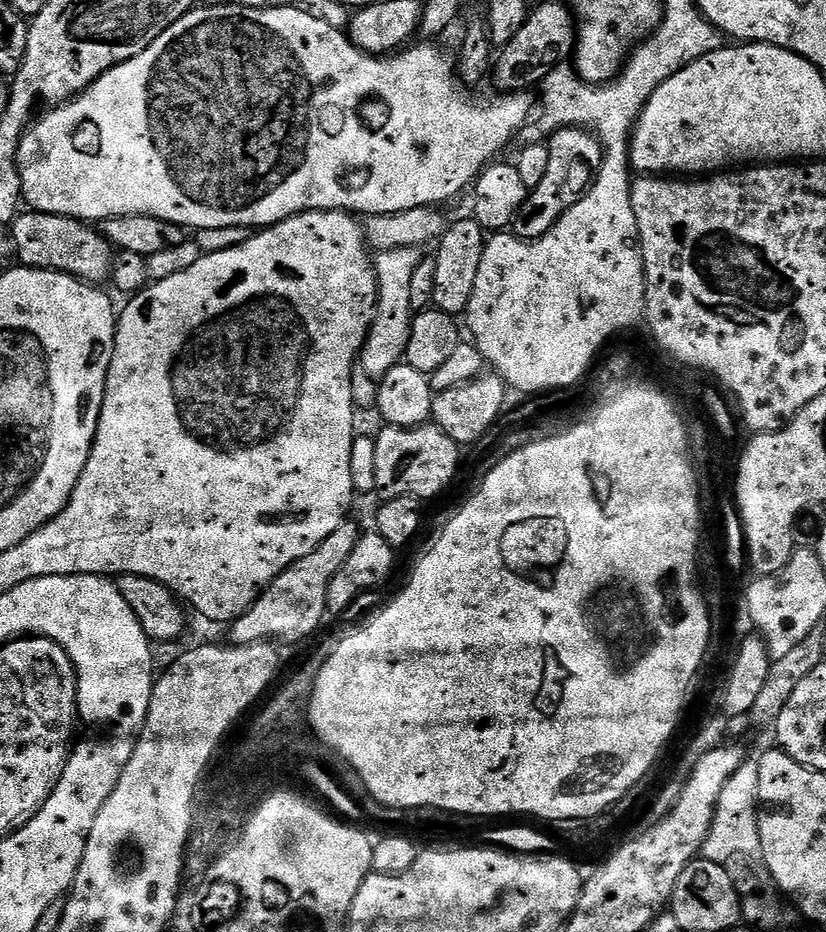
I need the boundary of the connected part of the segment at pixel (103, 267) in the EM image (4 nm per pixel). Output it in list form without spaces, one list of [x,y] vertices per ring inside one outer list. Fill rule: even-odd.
[[[24,210],[10,225],[10,236],[14,241],[14,252],[20,255],[19,263],[26,268],[51,268],[54,272],[69,272],[89,282],[104,282],[112,271],[114,249],[95,227],[85,221],[74,220],[71,216],[55,216],[35,210]]]

